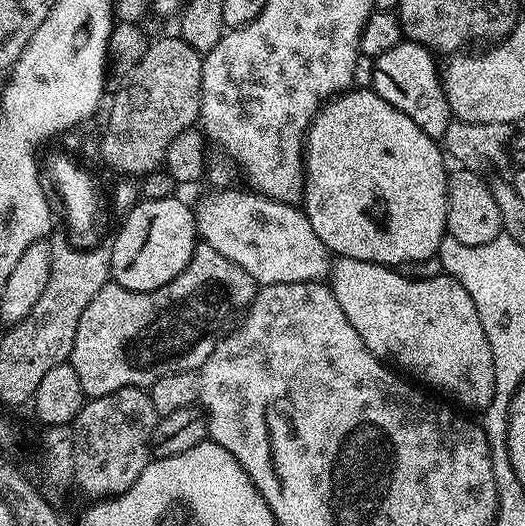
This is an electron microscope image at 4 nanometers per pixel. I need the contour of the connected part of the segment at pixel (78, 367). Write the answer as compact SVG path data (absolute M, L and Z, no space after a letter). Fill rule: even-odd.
M202 243L196 244L185 271L181 271L181 275L177 275L177 279L165 283L165 287L157 287L153 291L129 291L125 287L114 283L101 287L101 291L97 291L97 295L93 295L89 307L85 307L85 311L81 311L81 323L77 323L77 335L73 338L73 351L69 358L73 371L77 371L77 379L81 379L81 391L84 398L90 399L101 395L109 395L113 391L125 387L149 387L157 379L161 379L161 375L169 375L177 371L199 370L205 363L205 359L209 359L209 355L213 355L217 343L232 328L236 318L251 304L256 292L257 286L255 280L249 275L249 271L241 271L241 267L237 267L237 263L233 263L233 259L225 259L225 255L221 255L221 251L213 251L213 247Z

